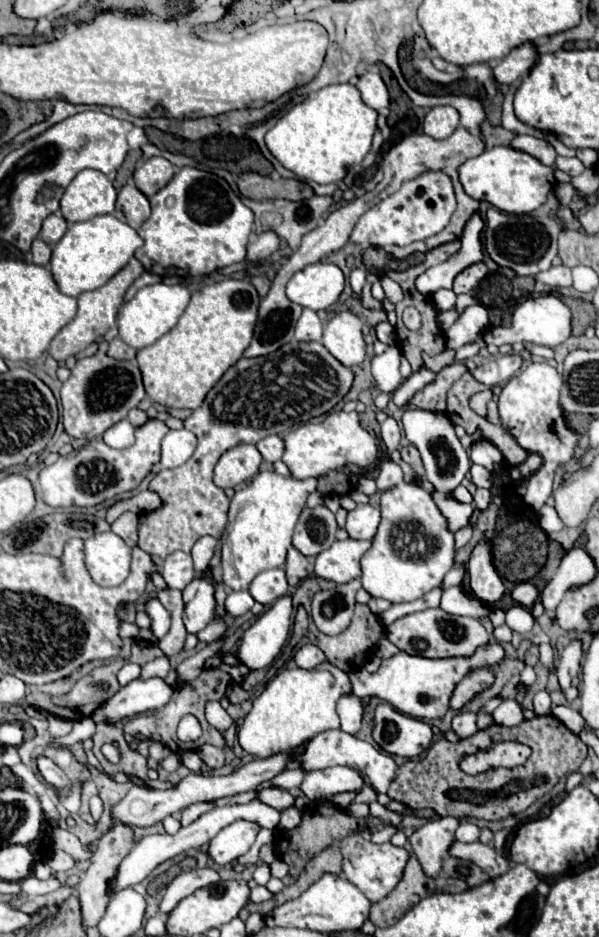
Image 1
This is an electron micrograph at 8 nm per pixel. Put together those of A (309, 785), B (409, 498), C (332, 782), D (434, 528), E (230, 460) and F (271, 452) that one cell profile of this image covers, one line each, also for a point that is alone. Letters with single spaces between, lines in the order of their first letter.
A C
B D
E
F

